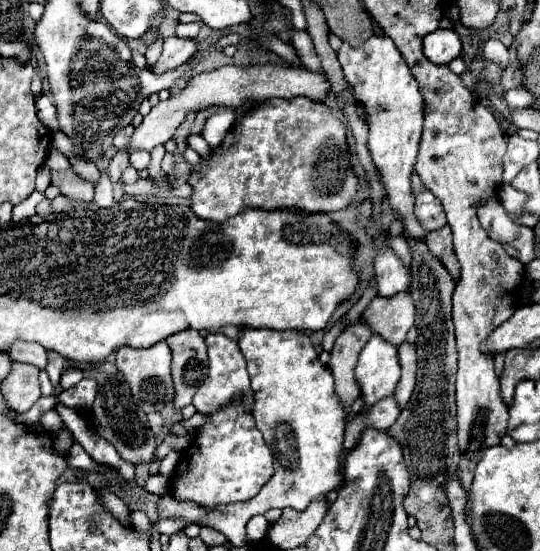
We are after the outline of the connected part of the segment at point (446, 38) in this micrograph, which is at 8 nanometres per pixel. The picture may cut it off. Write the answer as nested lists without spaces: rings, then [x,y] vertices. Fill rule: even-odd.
[[[436,30],[424,38],[424,54],[432,64],[450,64],[460,52],[460,36],[454,30]]]

